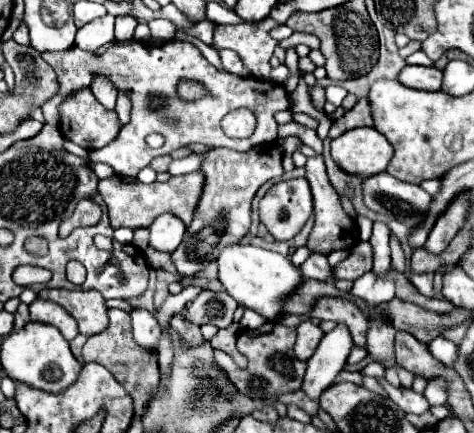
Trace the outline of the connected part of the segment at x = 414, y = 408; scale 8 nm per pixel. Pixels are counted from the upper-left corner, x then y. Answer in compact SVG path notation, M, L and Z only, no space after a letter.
M383 378L377 379L380 385L385 389L386 393L390 395L390 399L404 411L404 413L414 413L414 415L422 415L428 411L428 401L424 395L420 393L414 393L412 389L406 389L406 391L400 391L396 387L392 387L390 383L386 383Z

